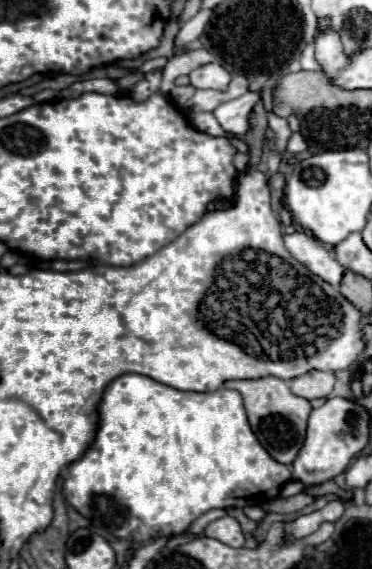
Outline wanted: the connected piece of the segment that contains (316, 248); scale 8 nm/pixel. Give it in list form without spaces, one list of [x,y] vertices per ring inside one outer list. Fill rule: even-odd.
[[[294,233],[286,235],[284,243],[298,263],[302,263],[314,275],[322,277],[326,283],[338,285],[342,281],[344,267],[330,255],[330,251],[324,245],[314,241],[314,237],[306,233]]]

